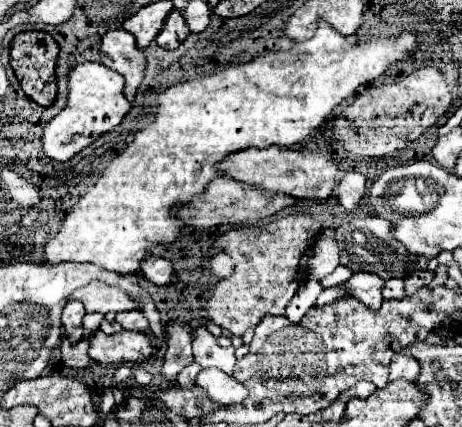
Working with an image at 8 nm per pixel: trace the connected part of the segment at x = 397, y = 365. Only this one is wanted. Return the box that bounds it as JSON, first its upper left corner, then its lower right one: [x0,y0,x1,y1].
[390,350,420,380]

